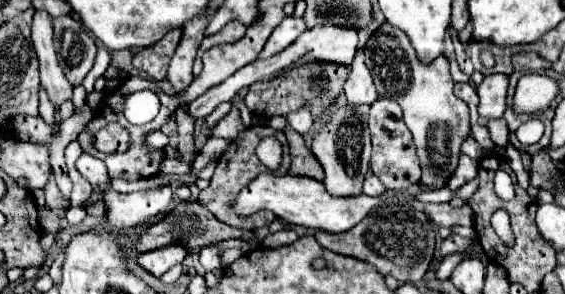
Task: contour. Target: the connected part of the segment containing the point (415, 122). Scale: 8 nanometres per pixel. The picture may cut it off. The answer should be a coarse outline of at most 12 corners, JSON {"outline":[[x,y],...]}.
{"outline":[[383,24],[365,64],[395,100],[421,160],[421,184],[443,188],[469,136],[447,58],[419,64]]}

